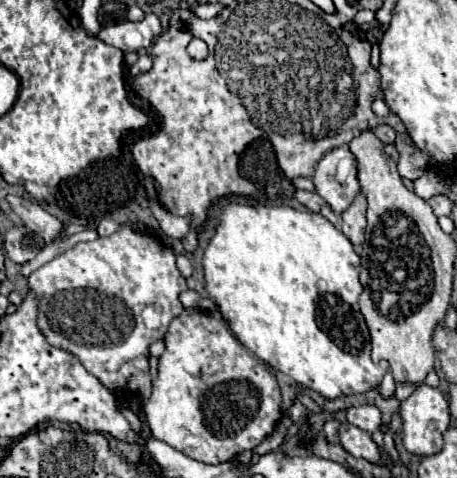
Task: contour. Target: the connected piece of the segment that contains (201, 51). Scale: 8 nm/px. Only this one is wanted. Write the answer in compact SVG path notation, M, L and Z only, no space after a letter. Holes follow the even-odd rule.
M194 38L193 42L191 43L187 47L187 52L193 59L200 61L208 56L209 54L208 47L204 41L198 38ZM197 44L199 45L200 48L198 50L195 50Z

